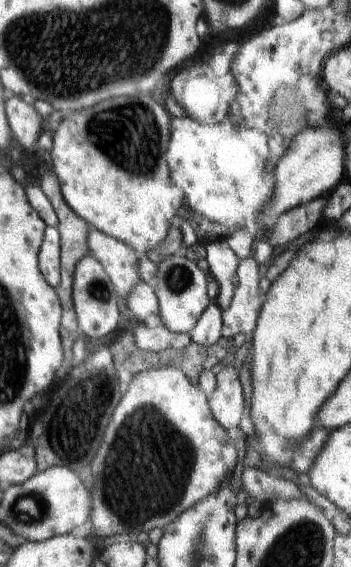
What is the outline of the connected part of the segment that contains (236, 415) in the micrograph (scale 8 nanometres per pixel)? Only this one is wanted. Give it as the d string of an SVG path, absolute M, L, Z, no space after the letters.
M220 366L221 372L216 375L216 389L208 399L212 416L222 425L228 433L232 444L236 447L240 460L246 454L244 433L238 427L244 416L244 396L239 376L234 366Z

